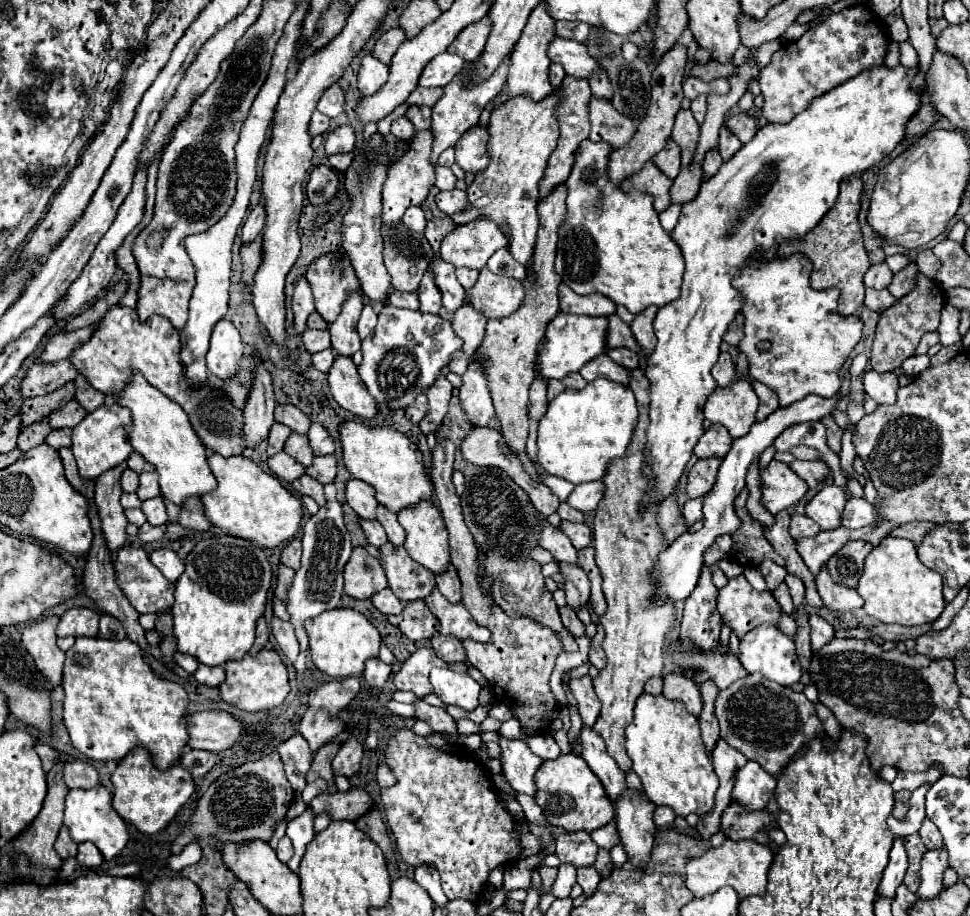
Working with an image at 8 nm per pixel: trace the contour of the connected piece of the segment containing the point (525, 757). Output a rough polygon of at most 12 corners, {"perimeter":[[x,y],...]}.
{"perimeter":[[501,738],[503,776],[517,792],[535,796],[543,758],[525,742]]}

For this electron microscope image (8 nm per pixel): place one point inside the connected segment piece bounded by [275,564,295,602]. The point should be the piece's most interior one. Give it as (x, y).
(285, 577)

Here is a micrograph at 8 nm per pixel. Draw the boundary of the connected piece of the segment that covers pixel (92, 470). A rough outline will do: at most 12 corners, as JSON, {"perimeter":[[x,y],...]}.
{"perimeter":[[107,402],[73,428],[79,476],[129,458],[129,408]]}

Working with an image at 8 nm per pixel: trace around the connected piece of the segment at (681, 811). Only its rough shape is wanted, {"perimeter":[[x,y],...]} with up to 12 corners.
{"perimeter":[[641,694],[625,730],[655,806],[713,808],[719,778],[683,702]]}

